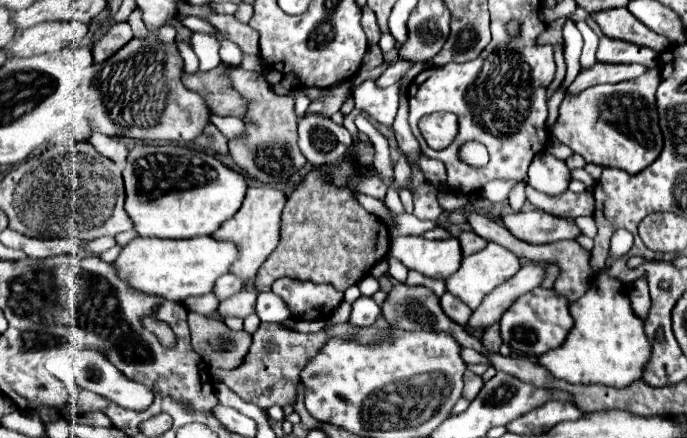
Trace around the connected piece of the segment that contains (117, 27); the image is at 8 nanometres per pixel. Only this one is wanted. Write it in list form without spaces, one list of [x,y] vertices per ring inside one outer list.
[[[120,22],[114,24],[100,40],[94,42],[92,46],[92,56],[94,62],[104,62],[108,56],[116,54],[124,44],[128,44],[132,40],[132,30],[128,22]]]

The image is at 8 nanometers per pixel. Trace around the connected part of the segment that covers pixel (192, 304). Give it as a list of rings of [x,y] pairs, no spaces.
[[[204,294],[204,296],[194,296],[194,298],[186,298],[184,306],[192,312],[198,312],[202,316],[214,316],[216,308],[218,308],[218,300],[214,298],[214,294]]]

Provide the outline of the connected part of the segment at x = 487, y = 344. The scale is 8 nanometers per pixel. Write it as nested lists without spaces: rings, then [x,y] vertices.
[[[498,324],[490,326],[484,330],[484,336],[482,336],[482,344],[488,352],[498,352],[502,340],[500,340],[500,332],[498,332]]]

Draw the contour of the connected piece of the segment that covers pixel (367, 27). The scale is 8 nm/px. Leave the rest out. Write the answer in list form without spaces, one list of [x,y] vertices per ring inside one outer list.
[[[368,6],[362,8],[362,28],[364,28],[366,36],[368,36],[369,45],[378,44],[382,33],[380,28],[378,28],[378,24],[376,24],[374,12]]]

